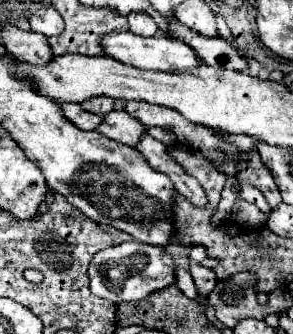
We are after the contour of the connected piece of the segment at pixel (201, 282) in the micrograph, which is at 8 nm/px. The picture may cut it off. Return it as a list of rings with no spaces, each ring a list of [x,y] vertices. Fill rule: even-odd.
[[[193,265],[189,271],[191,271],[191,277],[193,277],[193,281],[195,281],[195,287],[197,287],[199,295],[207,297],[207,295],[211,293],[215,281],[217,281],[215,271],[211,271],[211,269],[203,267],[203,265]]]

